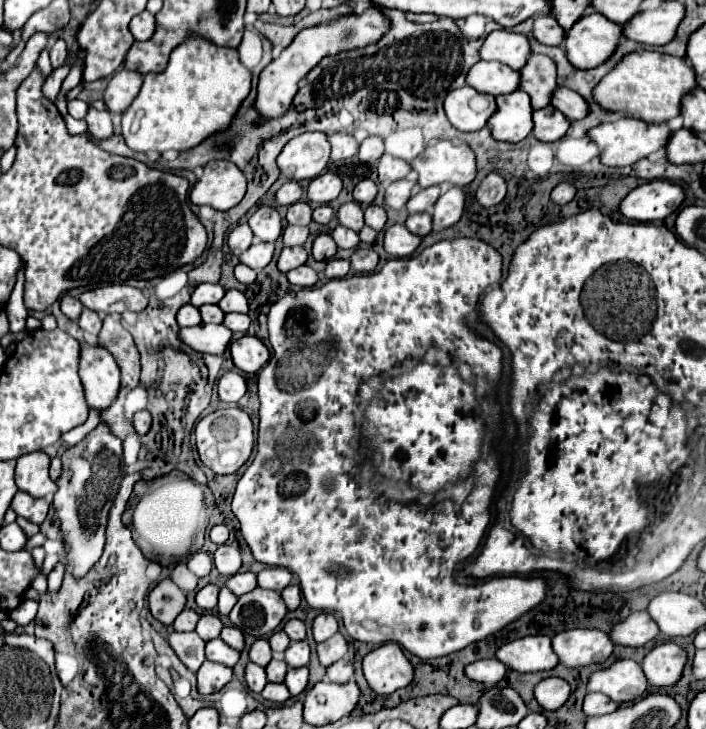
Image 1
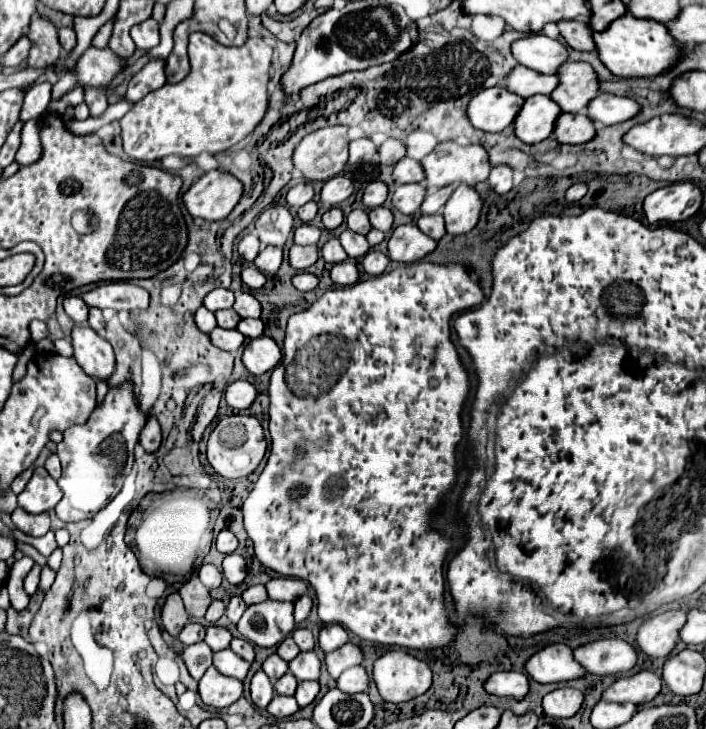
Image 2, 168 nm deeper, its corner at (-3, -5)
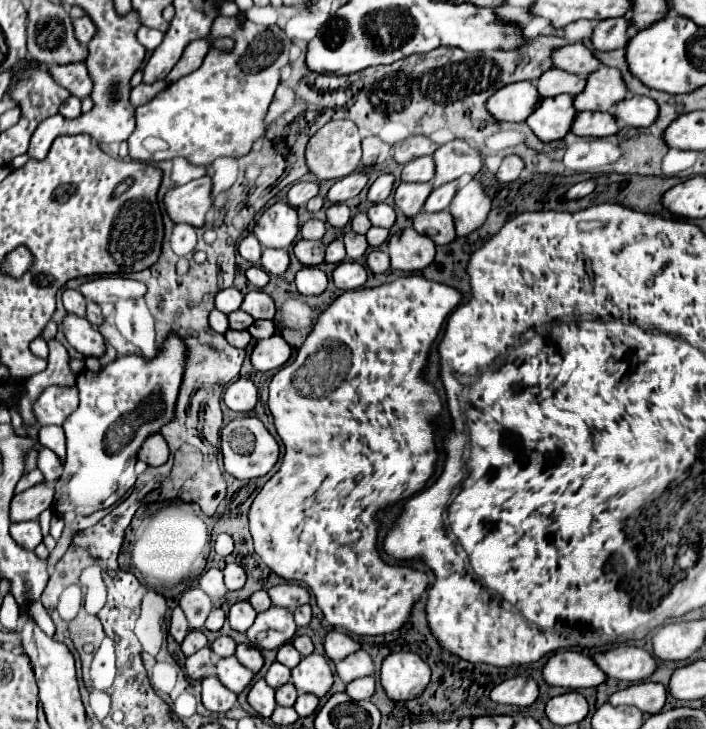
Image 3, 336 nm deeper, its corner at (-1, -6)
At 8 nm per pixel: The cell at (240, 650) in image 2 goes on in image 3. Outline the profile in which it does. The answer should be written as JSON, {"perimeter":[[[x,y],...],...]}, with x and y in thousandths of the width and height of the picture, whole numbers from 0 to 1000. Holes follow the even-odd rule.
{"perimeter":[[[337,883],[334,889],[334,903],[360,925],[368,922],[368,916],[374,914],[374,903],[368,897],[368,892],[360,883]]]}

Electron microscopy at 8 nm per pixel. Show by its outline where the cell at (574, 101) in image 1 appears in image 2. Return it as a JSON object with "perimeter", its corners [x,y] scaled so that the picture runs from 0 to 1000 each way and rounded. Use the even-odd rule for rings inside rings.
{"perimeter":[[[847,128],[833,141],[830,150],[833,150],[833,160],[839,163],[844,174],[858,174],[858,171],[870,171],[870,169],[892,163],[895,158],[904,155],[907,144],[892,133]]]}

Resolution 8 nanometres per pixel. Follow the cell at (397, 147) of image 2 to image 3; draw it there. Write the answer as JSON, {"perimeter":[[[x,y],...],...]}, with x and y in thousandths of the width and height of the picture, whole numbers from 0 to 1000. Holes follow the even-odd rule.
{"perimeter":[[[581,187],[558,200],[558,219],[564,225],[578,225],[586,217],[615,211],[618,203],[620,203],[620,198],[615,192],[609,192],[606,187]]]}

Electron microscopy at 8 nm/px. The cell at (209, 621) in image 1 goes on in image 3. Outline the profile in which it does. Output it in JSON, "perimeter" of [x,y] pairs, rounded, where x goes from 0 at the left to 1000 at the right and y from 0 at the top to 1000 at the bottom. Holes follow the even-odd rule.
{"perimeter":[[[312,872],[303,883],[300,883],[300,892],[309,903],[320,903],[320,900],[329,900],[334,894],[334,881],[323,872]]]}

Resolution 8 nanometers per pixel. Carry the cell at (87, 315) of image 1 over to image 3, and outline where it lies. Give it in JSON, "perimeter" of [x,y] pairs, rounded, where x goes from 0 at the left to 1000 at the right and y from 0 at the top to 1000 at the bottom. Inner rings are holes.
{"perimeter":[[[125,414],[125,425],[122,425],[122,436],[130,447],[142,447],[144,444],[144,428],[142,428],[142,420],[133,417],[133,414]]]}

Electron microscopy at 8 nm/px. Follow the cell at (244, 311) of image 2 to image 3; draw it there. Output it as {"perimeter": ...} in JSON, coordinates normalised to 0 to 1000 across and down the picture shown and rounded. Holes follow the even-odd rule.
{"perimeter":[[[371,398],[351,401],[346,414],[343,414],[343,425],[351,428],[354,433],[360,433],[363,439],[365,436],[388,436],[388,431],[391,431],[388,412],[377,401],[371,401]]]}

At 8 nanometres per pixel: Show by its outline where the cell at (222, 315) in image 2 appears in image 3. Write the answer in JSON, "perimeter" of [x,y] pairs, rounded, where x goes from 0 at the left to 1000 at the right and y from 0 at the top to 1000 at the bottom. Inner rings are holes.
{"perimeter":[[[334,425],[334,428],[323,431],[323,439],[326,439],[329,453],[348,453],[360,444],[360,436],[351,433],[346,425]]]}

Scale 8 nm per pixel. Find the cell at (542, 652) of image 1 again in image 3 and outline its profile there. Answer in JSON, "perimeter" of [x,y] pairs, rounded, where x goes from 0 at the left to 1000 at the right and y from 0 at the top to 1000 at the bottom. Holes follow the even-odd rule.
{"perimeter":[[[793,892],[771,914],[771,933],[779,941],[799,941],[807,947],[844,944],[861,933],[861,927],[844,914],[836,900]]]}

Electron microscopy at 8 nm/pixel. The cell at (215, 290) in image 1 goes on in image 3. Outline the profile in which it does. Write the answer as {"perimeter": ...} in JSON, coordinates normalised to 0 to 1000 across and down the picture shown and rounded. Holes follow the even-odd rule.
{"perimeter":[[[320,395],[320,398],[309,401],[309,406],[306,406],[306,422],[312,428],[317,428],[317,431],[326,431],[326,428],[331,428],[331,425],[340,422],[343,412],[346,412],[346,403],[340,398]]]}

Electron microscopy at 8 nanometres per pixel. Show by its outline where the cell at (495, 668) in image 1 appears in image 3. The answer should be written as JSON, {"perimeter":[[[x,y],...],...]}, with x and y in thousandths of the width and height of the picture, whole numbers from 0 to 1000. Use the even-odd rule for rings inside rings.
{"perimeter":[[[731,927],[705,938],[694,949],[694,957],[703,966],[725,966],[725,968],[745,971],[754,968],[762,957],[762,938],[751,927]]]}

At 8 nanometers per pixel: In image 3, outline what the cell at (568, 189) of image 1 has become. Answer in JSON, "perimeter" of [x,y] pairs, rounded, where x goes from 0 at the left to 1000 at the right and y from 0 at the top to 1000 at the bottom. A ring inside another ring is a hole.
{"perimeter":[[[830,247],[830,250],[819,250],[819,252],[813,252],[807,261],[805,261],[805,272],[807,274],[816,274],[816,272],[827,272],[827,269],[833,269],[833,266],[839,266],[841,263],[841,258],[844,258],[844,250],[841,247]]]}

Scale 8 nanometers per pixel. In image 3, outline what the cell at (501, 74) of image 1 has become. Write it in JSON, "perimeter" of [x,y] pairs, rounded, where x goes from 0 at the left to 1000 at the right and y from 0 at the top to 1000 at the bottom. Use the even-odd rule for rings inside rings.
{"perimeter":[[[782,93],[762,107],[762,126],[765,132],[790,132],[790,129],[822,129],[830,118],[827,104],[816,104],[810,99],[799,99],[793,93]]]}

